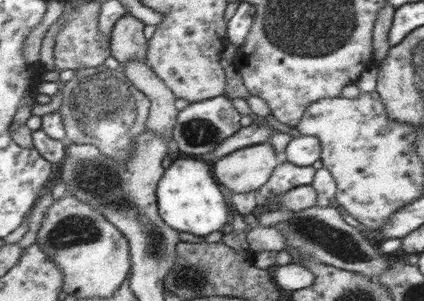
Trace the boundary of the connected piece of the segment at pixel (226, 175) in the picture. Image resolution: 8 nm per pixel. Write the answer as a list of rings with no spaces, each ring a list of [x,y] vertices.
[[[269,143],[238,149],[215,163],[215,177],[230,193],[259,192],[285,158]]]

